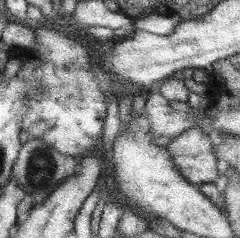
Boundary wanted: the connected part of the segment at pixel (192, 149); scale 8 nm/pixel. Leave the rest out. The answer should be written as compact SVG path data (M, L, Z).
M192 126L164 145L188 183L196 186L219 184L222 165L215 156L211 136L198 126Z

